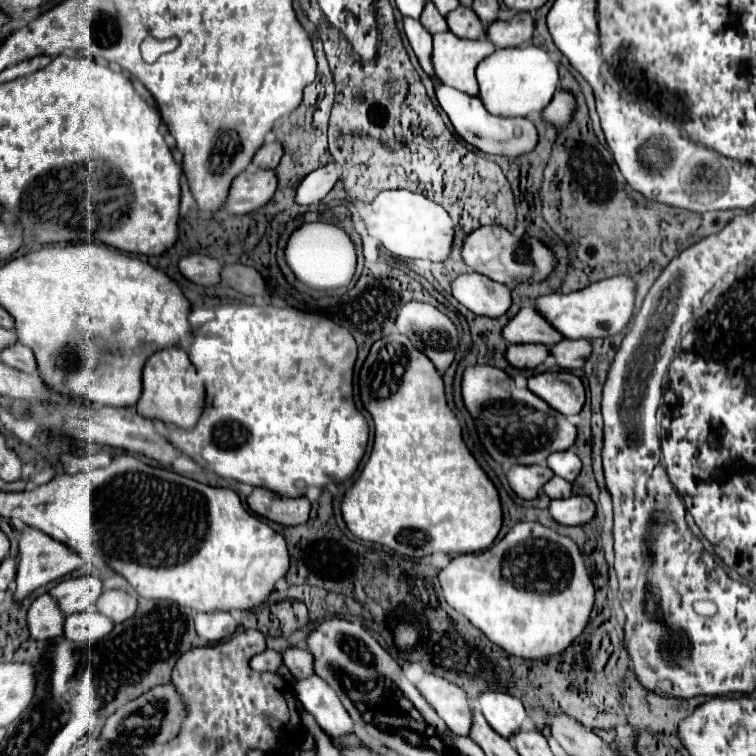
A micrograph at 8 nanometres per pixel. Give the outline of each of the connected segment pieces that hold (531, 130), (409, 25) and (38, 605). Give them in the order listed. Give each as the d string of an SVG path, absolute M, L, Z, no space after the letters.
M442 84L436 88L436 98L438 98L442 110L448 114L450 122L454 124L456 132L462 136L462 140L466 140L468 144L472 144L474 148L478 148L486 154L498 154L498 156L510 158L510 156L518 156L518 154L526 154L526 152L534 150L534 146L538 142L538 132L528 118L494 116L484 108L484 104L478 96L468 96L464 92L458 92L456 88Z
M406 16L406 18L402 18L402 22L404 22L406 38L408 38L414 54L418 56L420 66L432 78L434 86L438 86L440 82L436 80L434 72L430 70L430 50L432 50L432 36L430 36L430 32L426 32L426 28L422 28L422 22L420 20L414 20L414 18L408 18Z
M50 594L38 596L28 610L28 626L34 640L58 638L64 632L64 616Z

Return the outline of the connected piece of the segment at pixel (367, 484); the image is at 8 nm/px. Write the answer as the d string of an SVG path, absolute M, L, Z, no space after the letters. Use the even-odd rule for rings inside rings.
M384 336L372 344L362 364L358 386L360 400L374 420L376 436L374 450L362 474L340 502L340 512L348 530L360 540L376 542L410 558L422 558L434 552L468 554L488 548L502 526L500 498L490 478L462 442L458 420L446 404L442 376L436 372L434 364L416 350L406 336Z

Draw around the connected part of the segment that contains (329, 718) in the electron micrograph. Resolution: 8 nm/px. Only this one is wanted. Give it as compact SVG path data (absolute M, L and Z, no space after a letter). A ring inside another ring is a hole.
M316 674L294 680L294 694L302 706L314 714L320 728L330 736L352 732L352 720L338 700L336 692Z

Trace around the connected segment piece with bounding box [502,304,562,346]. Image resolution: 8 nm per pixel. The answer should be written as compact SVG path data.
M526 304L506 324L502 338L508 344L546 344L546 346L552 346L558 340L562 340L562 334L554 332L554 328L538 312L534 312L534 308L530 304Z

